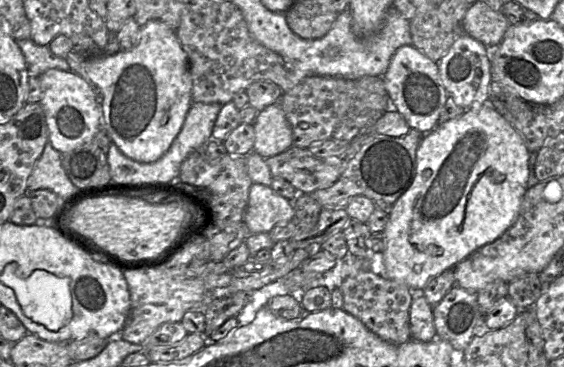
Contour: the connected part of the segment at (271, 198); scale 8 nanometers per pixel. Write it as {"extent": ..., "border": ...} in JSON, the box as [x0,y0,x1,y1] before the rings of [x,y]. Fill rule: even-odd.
{"extent":[243,183,293,234],"border":[[[253,183],[249,189],[243,224],[250,234],[268,233],[274,226],[293,220],[292,202],[276,194],[269,186]]]}

